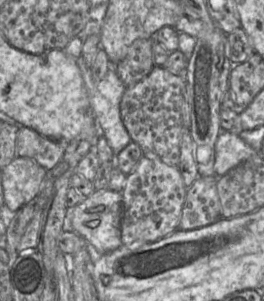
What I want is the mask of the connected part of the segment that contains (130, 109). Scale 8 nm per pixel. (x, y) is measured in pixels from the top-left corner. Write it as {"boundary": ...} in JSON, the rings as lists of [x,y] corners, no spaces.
{"boundary":[[[155,65],[145,78],[126,88],[120,104],[121,118],[131,140],[142,148],[145,155],[154,155],[176,167],[180,160],[180,140],[184,129],[181,106],[185,92],[183,75]]]}

